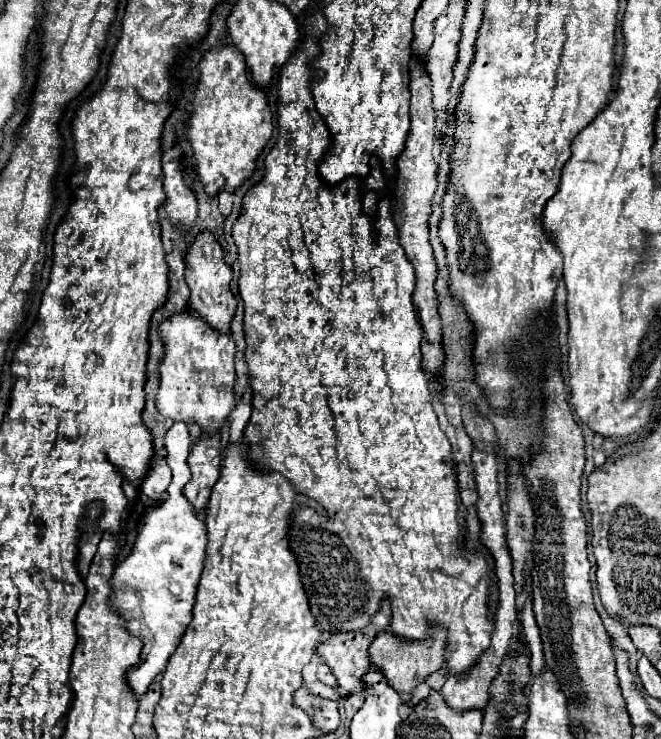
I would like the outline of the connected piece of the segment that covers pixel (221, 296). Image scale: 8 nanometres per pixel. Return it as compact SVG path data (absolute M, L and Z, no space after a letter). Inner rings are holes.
M201 232L185 256L185 280L191 288L189 304L217 332L229 332L229 324L237 310L237 300L231 292L233 270L229 264L225 264L223 256L225 256L223 248L219 246L217 238L211 236L209 232Z

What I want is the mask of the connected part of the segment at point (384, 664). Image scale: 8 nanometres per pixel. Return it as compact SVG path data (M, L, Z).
M437 626L429 638L425 640L401 640L397 638L391 630L383 630L377 634L377 638L371 642L369 648L369 656L371 656L371 664L381 666L383 674L387 676L389 684L393 684L393 688L399 690L403 702L407 704L411 698L413 688L427 680L427 676L431 676L433 672L437 672L443 664L445 664L445 638L447 638L447 630Z

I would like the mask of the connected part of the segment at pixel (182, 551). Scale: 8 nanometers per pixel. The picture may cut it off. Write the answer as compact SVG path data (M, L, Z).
M177 422L167 432L167 464L173 472L173 480L167 488L167 498L155 506L145 526L139 530L139 538L131 554L123 560L123 568L115 570L111 580L111 602L125 618L127 630L139 636L145 644L141 650L141 664L127 672L129 686L135 696L143 696L157 674L167 666L167 660L181 642L183 632L191 622L191 608L195 604L195 588L201 576L201 564L205 560L205 524L193 514L189 502L183 496L183 486L189 482L189 458L191 438L185 424Z

